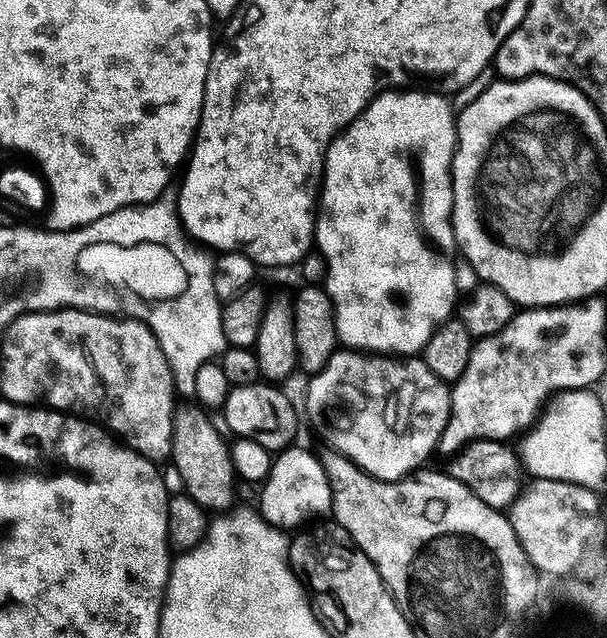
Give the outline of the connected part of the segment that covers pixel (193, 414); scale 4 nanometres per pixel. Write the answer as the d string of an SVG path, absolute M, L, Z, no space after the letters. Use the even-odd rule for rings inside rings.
M200 407L176 409L173 418L172 467L183 478L184 495L195 498L199 506L210 513L221 514L234 507L233 499L237 496L239 477L233 468L233 453L230 445L225 445L221 437L222 429L212 424ZM198 408L198 409L197 409ZM201 412L202 413L201 413ZM221 431L221 432L220 432Z

